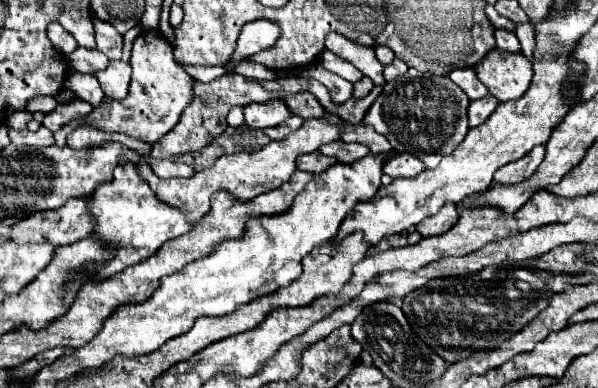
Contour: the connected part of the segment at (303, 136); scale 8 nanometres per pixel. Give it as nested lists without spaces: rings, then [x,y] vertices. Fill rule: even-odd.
[[[325,117],[323,119],[309,119],[309,121],[303,123],[301,129],[289,133],[285,139],[271,141],[269,145],[265,145],[263,149],[253,151],[253,153],[241,151],[241,153],[235,153],[235,155],[219,157],[213,167],[209,167],[205,171],[199,171],[189,179],[159,179],[159,177],[155,177],[155,173],[151,173],[151,167],[145,163],[143,157],[135,163],[135,167],[139,167],[139,175],[143,179],[147,179],[147,185],[151,185],[153,193],[157,193],[157,197],[163,203],[167,203],[171,207],[177,207],[177,209],[183,209],[187,213],[187,221],[195,223],[195,221],[201,219],[201,215],[207,213],[209,197],[215,191],[231,193],[231,197],[235,197],[237,201],[251,201],[253,197],[261,195],[261,193],[267,193],[269,189],[281,187],[293,175],[293,171],[297,169],[295,159],[299,155],[313,153],[321,145],[325,145],[329,141],[335,141],[339,137],[341,137],[341,129],[331,125]]]

